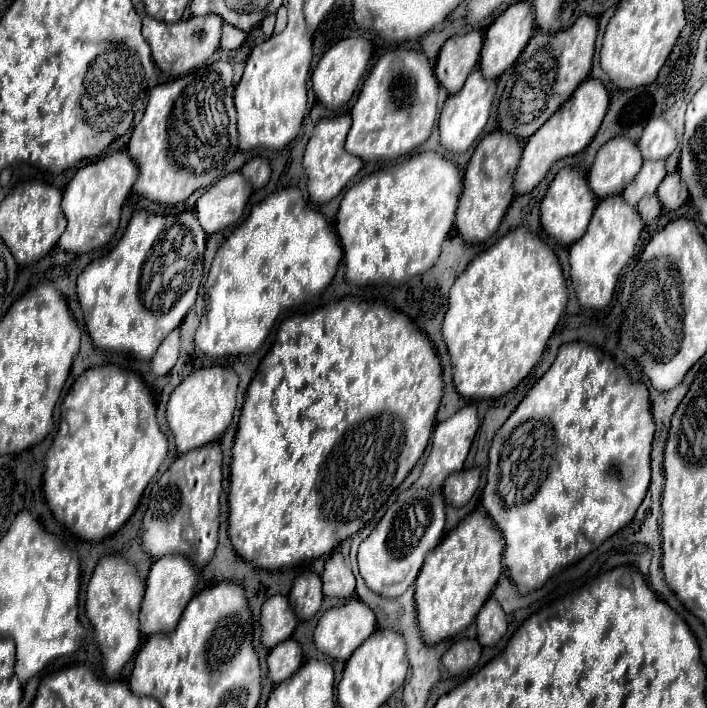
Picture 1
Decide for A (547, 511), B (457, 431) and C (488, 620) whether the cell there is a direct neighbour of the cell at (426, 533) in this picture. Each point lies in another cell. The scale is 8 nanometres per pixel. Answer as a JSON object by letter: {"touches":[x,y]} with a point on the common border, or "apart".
{"A":"apart","B":{"touches":[427,489]},"C":"apart"}

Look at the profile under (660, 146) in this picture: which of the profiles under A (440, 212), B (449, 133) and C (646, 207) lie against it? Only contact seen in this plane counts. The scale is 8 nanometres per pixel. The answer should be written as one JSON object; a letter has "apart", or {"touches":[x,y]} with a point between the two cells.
{"A":"apart","B":"apart","C":"apart"}

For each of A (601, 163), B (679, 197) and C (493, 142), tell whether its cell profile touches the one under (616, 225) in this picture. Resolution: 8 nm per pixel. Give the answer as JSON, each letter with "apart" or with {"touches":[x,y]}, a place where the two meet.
{"A":{"touches":[609,195]},"B":"apart","C":"apart"}

